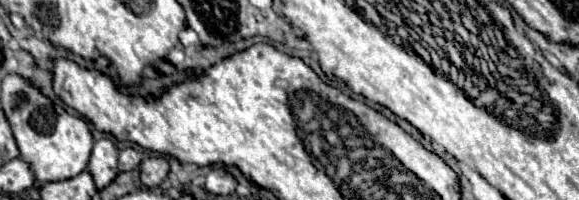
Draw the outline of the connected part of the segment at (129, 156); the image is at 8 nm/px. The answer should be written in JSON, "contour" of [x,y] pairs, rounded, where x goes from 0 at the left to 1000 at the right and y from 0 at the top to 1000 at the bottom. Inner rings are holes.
{"contour":[[[216,740],[216,750],[209,750],[209,760],[206,760],[206,820],[202,820],[206,860],[237,840],[240,810],[244,810],[244,790],[247,790],[247,780],[244,780],[237,750],[230,750],[230,740]]]}

